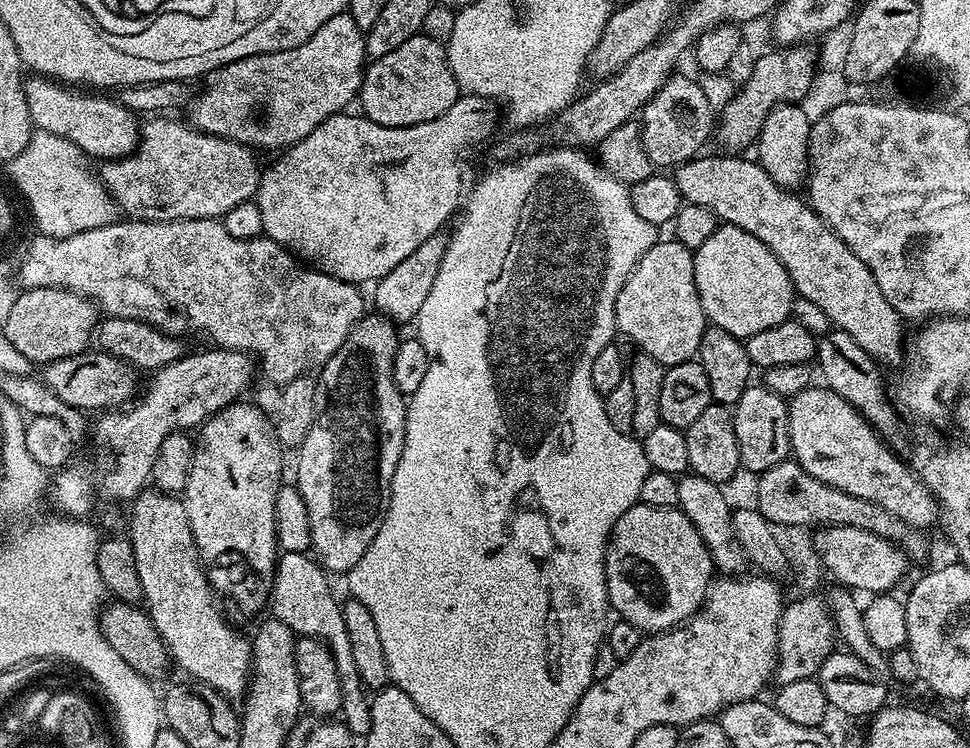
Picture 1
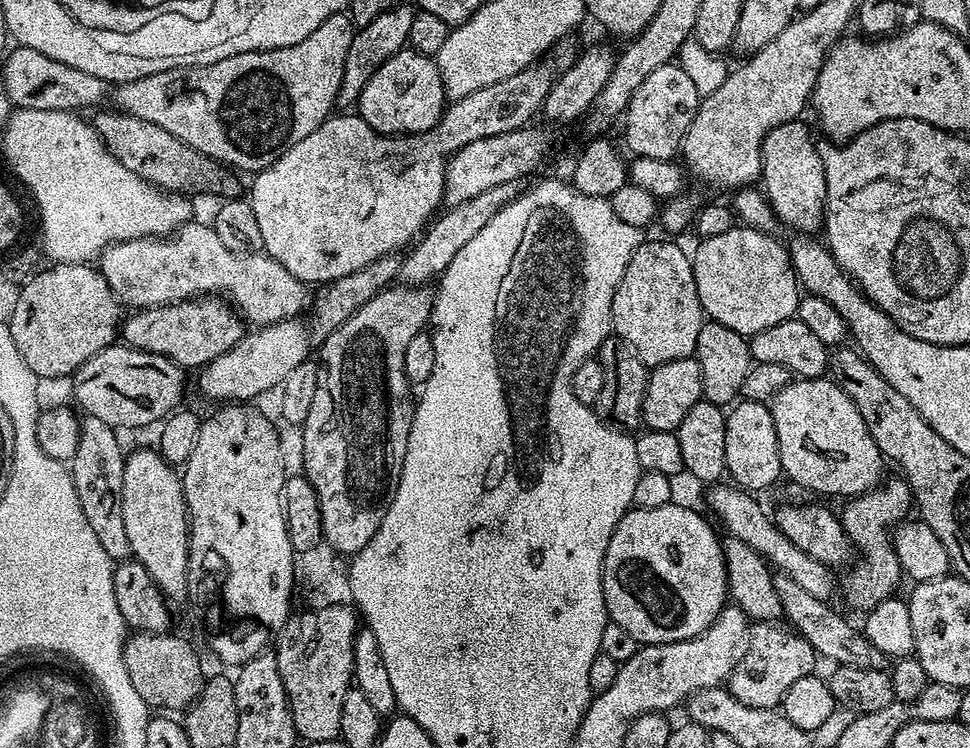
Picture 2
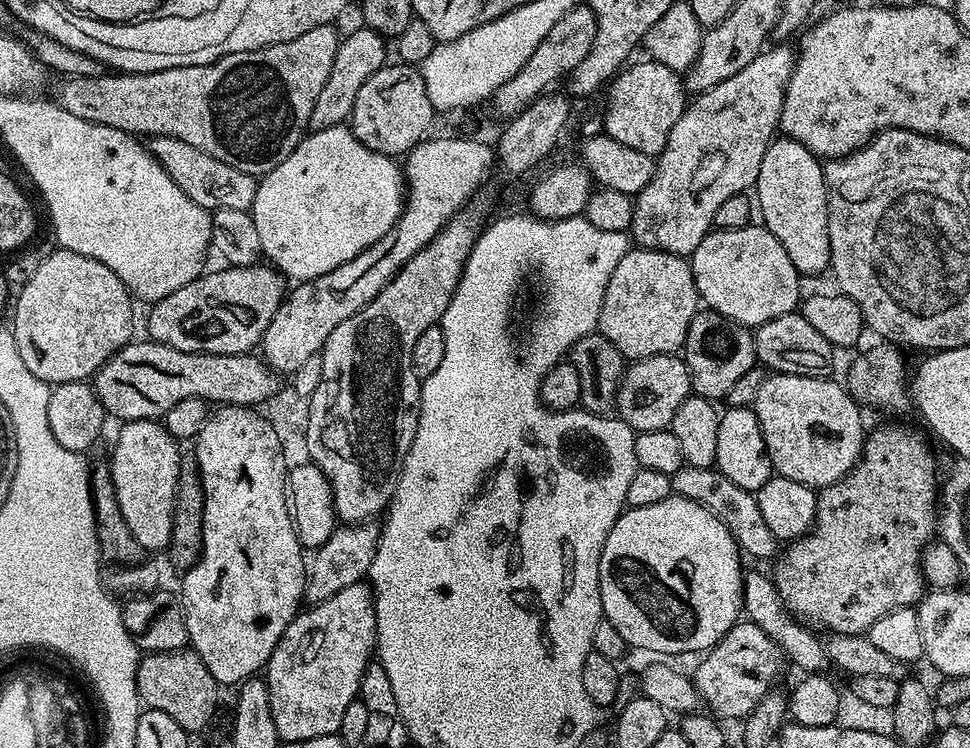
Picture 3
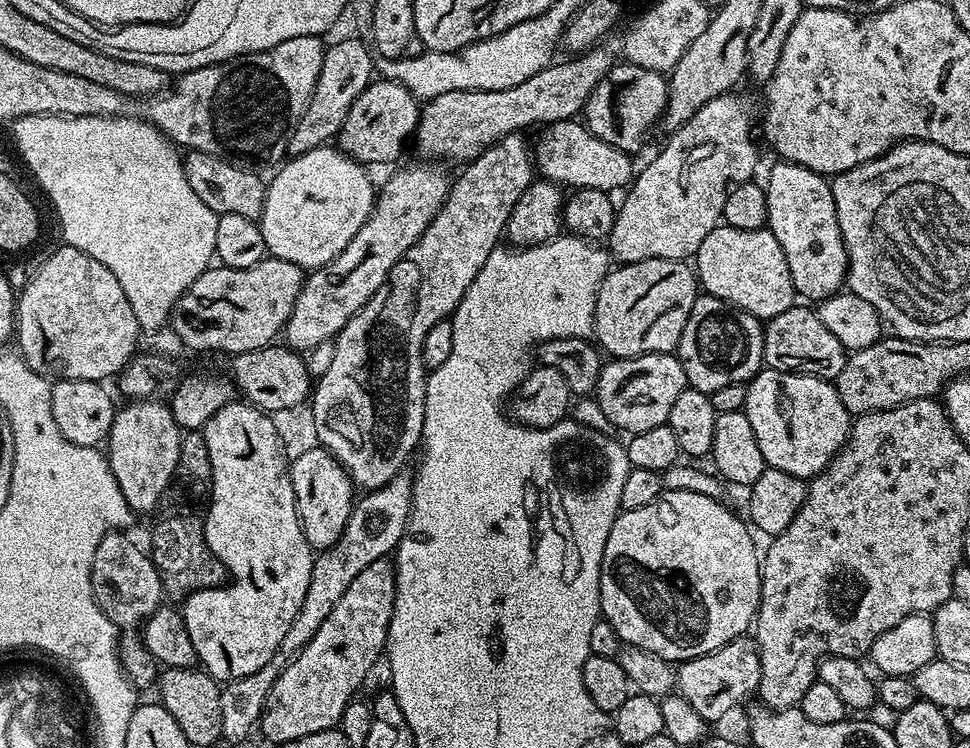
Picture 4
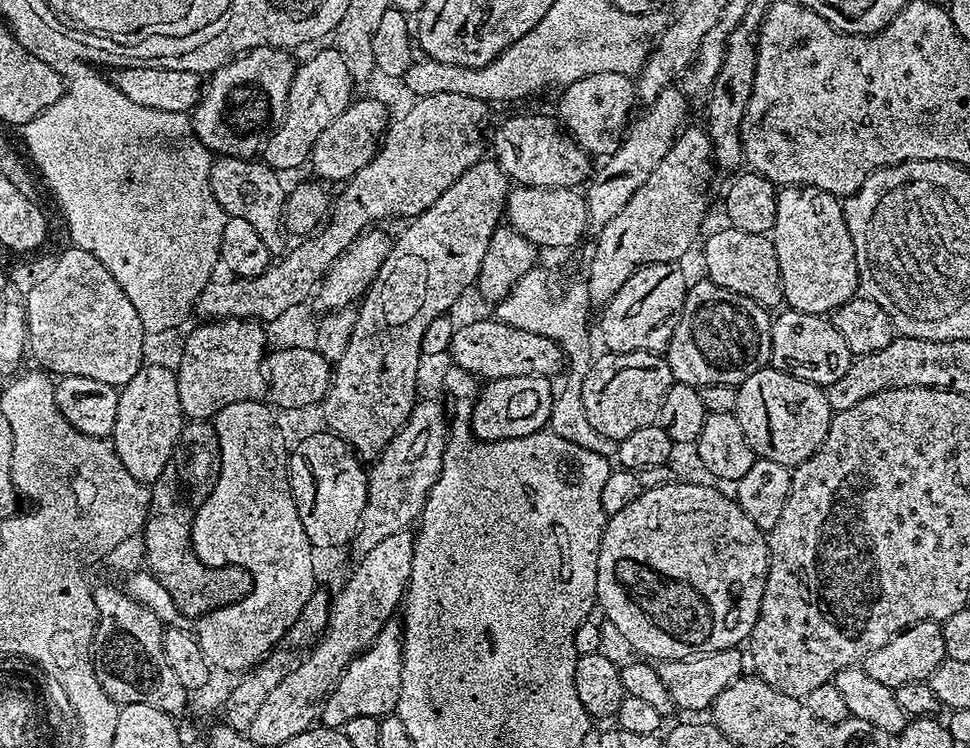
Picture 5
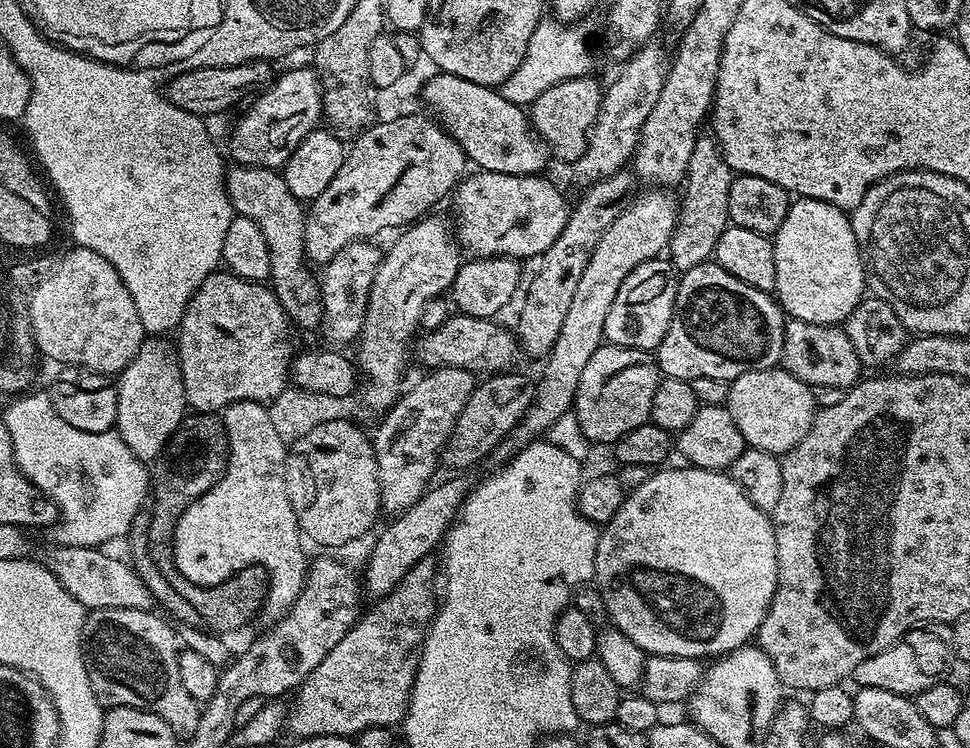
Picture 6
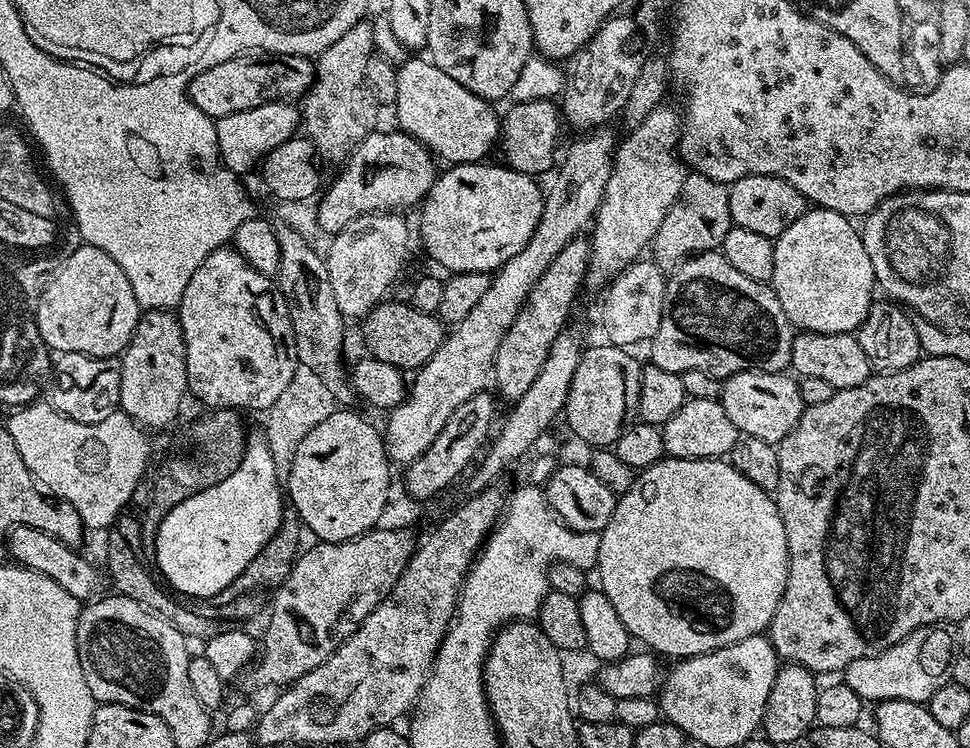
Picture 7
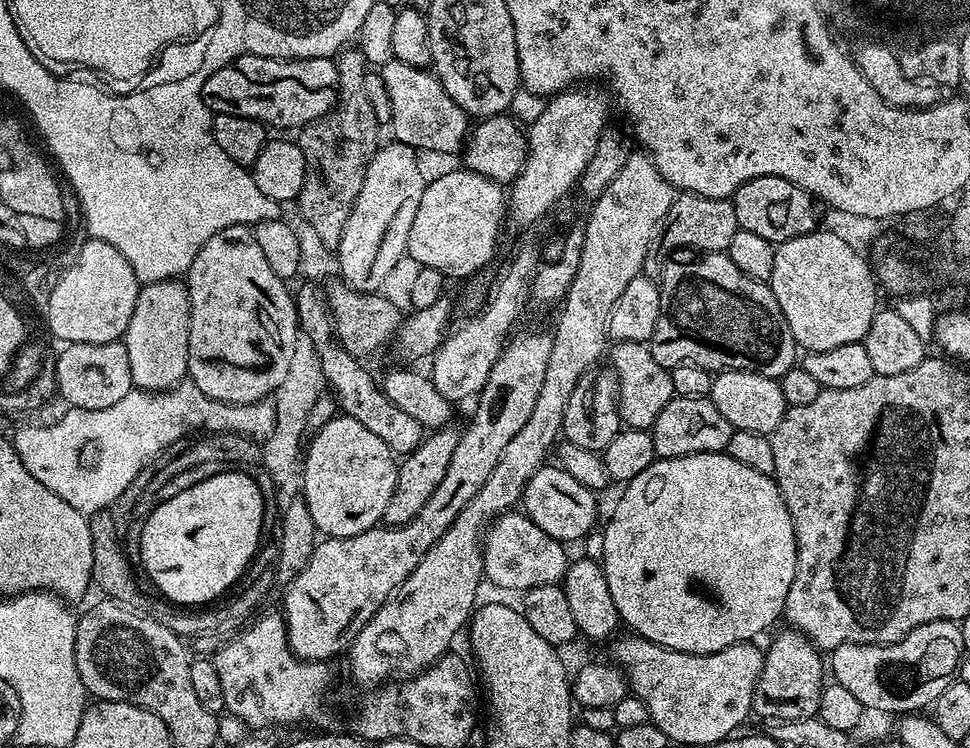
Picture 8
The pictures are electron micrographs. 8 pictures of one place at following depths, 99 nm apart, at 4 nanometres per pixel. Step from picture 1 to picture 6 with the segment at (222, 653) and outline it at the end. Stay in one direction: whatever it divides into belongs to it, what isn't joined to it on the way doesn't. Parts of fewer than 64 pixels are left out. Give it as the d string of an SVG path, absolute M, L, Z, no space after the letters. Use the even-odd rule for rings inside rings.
M168 338L145 339L138 354L134 354L134 358L124 367L124 371L119 373L115 385L118 398L115 431L120 433L122 442L126 442L126 446L130 446L130 450L137 458L145 462L155 461L167 446L168 439L180 428L181 422L189 411L188 399L184 393L184 383L182 382L180 354L174 347L173 341L171 344Z

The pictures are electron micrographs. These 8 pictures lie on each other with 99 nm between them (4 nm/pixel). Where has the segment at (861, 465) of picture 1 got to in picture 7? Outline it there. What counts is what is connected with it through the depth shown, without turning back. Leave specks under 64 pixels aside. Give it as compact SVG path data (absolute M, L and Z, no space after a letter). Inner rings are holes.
M739 372L727 377L720 390L719 402L741 434L762 438L774 445L779 445L786 434L790 434L806 407L799 383L784 372Z

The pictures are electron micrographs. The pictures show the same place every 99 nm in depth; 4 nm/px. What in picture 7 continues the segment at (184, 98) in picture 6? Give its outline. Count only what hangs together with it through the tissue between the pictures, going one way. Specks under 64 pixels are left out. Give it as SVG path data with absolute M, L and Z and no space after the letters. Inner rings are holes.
M245 54L226 62L218 62L218 66L210 66L210 70L202 70L202 74L198 74L190 82L188 97L192 99L194 106L198 106L198 110L202 110L202 114L219 118L275 100L295 101L307 93L315 78L316 65L307 56Z

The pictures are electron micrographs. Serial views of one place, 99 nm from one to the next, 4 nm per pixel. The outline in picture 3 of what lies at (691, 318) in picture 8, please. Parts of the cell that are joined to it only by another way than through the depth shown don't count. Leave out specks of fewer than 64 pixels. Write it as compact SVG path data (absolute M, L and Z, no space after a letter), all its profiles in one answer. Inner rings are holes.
M700 310L690 322L690 330L686 330L682 359L692 379L693 393L720 402L727 397L730 386L757 363L756 341L745 325L711 310Z

